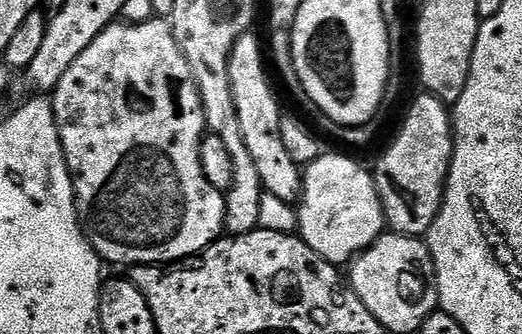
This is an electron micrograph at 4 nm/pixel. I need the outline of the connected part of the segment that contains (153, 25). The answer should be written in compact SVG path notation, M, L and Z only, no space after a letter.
M154 16L149 22L131 24L120 20L107 26L96 37L94 44L90 44L90 48L86 48L86 52L82 52L82 56L78 56L78 60L74 60L74 64L70 64L70 68L66 68L66 76L62 76L62 80L52 91L50 97L56 113L56 122L60 126L60 139L66 156L66 164L72 177L72 191L76 193L76 211L80 217L80 224L84 228L88 243L105 263L113 262L114 265L125 266L125 268L180 264L201 254L207 246L211 246L217 238L225 233L225 195L212 187L210 180L206 180L206 176L202 172L200 146L206 137L206 123L204 105L200 99L200 85L196 83L196 77L192 75L192 65L180 50L176 34L163 17Z

